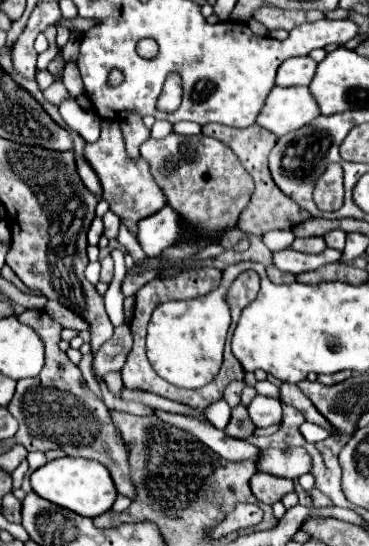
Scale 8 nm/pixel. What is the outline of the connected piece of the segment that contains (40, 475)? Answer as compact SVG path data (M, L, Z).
M62 457L62 459L48 461L44 467L36 469L30 475L30 483L32 483L32 491L36 495L44 497L46 501L50 501L54 505L60 505L78 515L84 515L84 517L98 517L98 515L106 513L116 499L116 489L114 489L108 469L98 461L90 461L90 459L82 459L82 457L78 457L78 459Z

